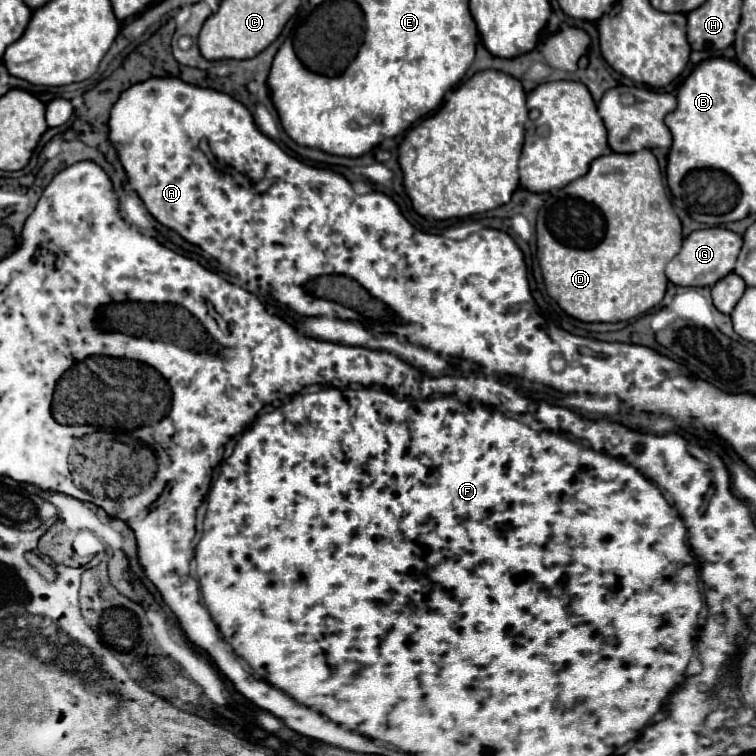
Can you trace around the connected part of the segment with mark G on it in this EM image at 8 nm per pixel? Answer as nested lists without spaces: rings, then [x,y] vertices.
[[[710,227],[690,233],[684,239],[680,253],[666,265],[666,277],[674,285],[684,287],[712,287],[716,281],[736,269],[736,263],[743,247],[743,235],[724,227]]]

